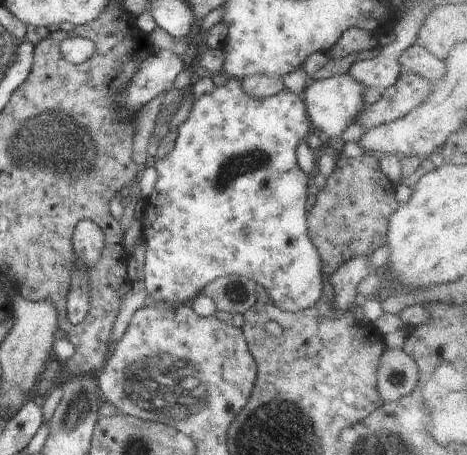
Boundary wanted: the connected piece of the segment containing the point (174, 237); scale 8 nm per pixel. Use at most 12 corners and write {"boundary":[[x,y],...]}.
{"boundary":[[231,77],[192,103],[143,200],[144,279],[312,308],[323,263],[304,100]]}

